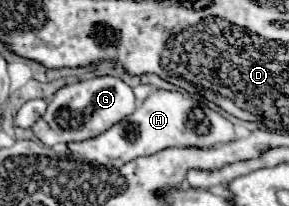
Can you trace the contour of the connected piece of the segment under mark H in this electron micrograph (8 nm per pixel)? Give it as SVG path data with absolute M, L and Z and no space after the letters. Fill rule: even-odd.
M157 90L131 116L117 122L103 134L83 140L83 142L71 142L67 146L73 154L79 154L83 160L105 166L109 162L129 162L139 156L151 156L171 146L209 148L215 144L231 142L231 140L235 140L233 124L227 118L223 118L219 112L205 106L197 96L191 96L179 90L175 92Z

